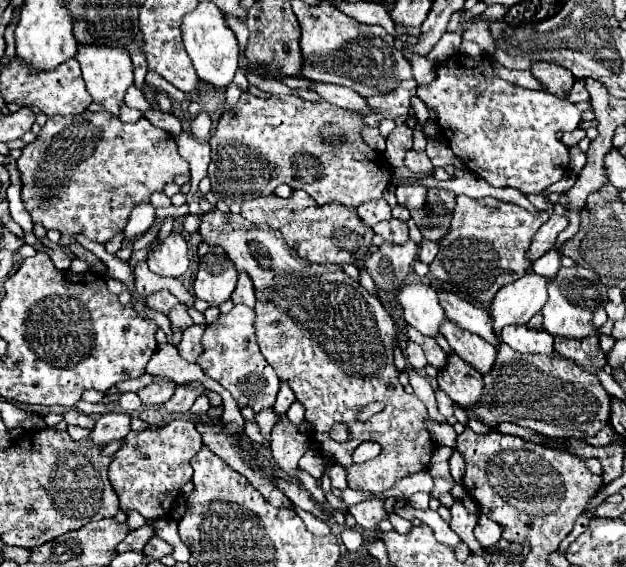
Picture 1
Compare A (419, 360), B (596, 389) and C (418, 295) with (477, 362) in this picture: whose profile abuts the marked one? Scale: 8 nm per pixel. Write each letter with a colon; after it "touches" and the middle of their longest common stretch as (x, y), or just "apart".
A: apart
B: touches (493, 363)
C: touches (441, 325)

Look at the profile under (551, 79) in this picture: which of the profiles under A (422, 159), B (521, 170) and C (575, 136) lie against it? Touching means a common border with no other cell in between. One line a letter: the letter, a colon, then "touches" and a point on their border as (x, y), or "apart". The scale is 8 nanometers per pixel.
A: apart
B: touches (553, 94)
C: apart

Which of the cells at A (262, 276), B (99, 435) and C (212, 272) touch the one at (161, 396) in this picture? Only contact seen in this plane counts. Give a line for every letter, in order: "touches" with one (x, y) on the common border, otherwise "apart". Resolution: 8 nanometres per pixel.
A: apart
B: apart
C: apart

